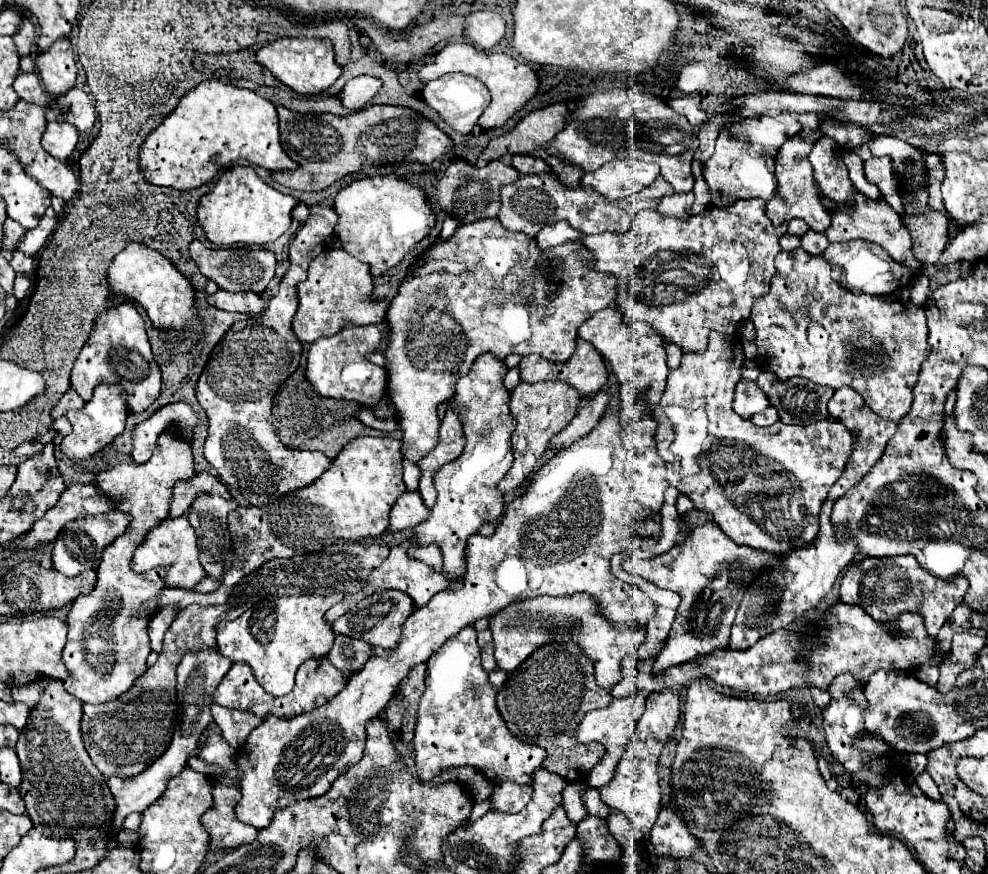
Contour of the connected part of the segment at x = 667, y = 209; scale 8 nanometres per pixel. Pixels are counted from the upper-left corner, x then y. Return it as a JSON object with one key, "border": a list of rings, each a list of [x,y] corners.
{"border":[[[688,191],[688,193],[672,193],[672,195],[664,195],[656,207],[658,213],[664,213],[664,215],[672,215],[672,217],[678,217],[678,219],[688,219],[686,211],[690,209],[690,205],[694,203],[694,193]]]}

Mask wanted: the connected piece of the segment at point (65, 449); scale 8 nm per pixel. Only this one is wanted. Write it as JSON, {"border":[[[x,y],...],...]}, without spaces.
{"border":[[[102,383],[94,389],[92,399],[78,411],[70,411],[66,413],[66,417],[70,419],[74,431],[70,435],[66,435],[60,443],[60,451],[74,461],[76,465],[80,465],[82,461],[86,461],[88,457],[96,455],[98,451],[102,451],[106,445],[110,445],[122,431],[126,425],[126,417],[128,417],[128,407],[126,407],[126,391],[122,389],[122,385],[108,385]]]}

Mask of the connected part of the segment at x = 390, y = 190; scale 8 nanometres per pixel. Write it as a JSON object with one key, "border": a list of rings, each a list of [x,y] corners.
{"border":[[[394,175],[350,183],[336,195],[334,209],[338,213],[334,235],[340,239],[342,249],[354,255],[358,261],[368,263],[374,277],[394,269],[402,257],[430,233],[436,223],[434,207],[428,203],[426,191]]]}

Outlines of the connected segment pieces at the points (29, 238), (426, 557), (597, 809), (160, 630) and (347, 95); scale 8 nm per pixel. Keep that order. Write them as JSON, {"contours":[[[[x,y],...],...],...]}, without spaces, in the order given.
{"contours":[[[[48,207],[44,217],[40,219],[40,225],[36,229],[26,231],[22,241],[18,241],[16,249],[26,255],[36,255],[42,249],[42,245],[48,241],[48,237],[54,233],[54,229],[56,229],[56,213],[52,207]]],[[[412,545],[408,549],[408,553],[410,553],[410,557],[420,559],[422,563],[442,571],[442,551],[438,549],[438,545],[426,545],[426,547],[424,545]]],[[[586,787],[586,789],[584,789],[584,793],[582,793],[582,801],[584,801],[584,805],[586,805],[588,813],[590,813],[590,815],[594,815],[594,817],[608,819],[608,817],[610,817],[610,813],[612,813],[612,807],[608,807],[606,803],[602,803],[598,789],[590,789],[590,787]]],[[[162,609],[162,611],[156,613],[154,619],[150,621],[148,635],[150,635],[150,643],[152,643],[152,649],[154,649],[154,651],[160,651],[160,649],[162,649],[164,633],[166,633],[166,629],[170,627],[172,619],[176,617],[176,613],[178,613],[178,609]]],[[[360,75],[354,77],[352,81],[346,83],[346,87],[340,93],[342,105],[346,105],[348,109],[360,111],[362,107],[366,107],[370,103],[370,99],[380,91],[382,81],[372,77],[372,75]]]]}

